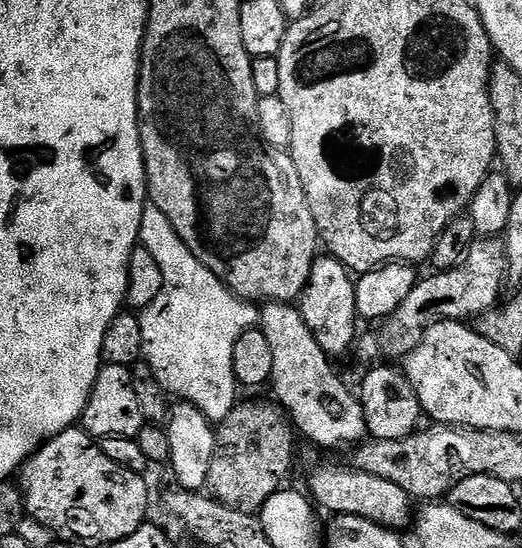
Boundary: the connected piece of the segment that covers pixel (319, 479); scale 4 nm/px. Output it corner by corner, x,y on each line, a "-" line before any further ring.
328,464
325,468
318,469
309,478
308,484
312,487
312,492
310,491
311,499
321,509
324,507
328,514
337,516
354,514
366,518
370,522
378,522
382,526
397,530
404,530
407,524
409,527
413,523
414,507
412,508
412,505
414,505
414,500
406,490
396,486
392,481
375,477
374,474
345,468
335,468
334,465

